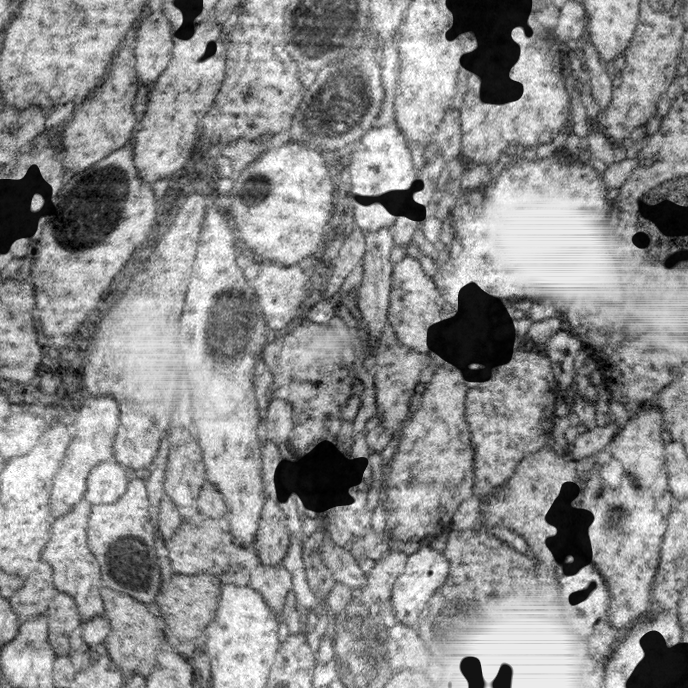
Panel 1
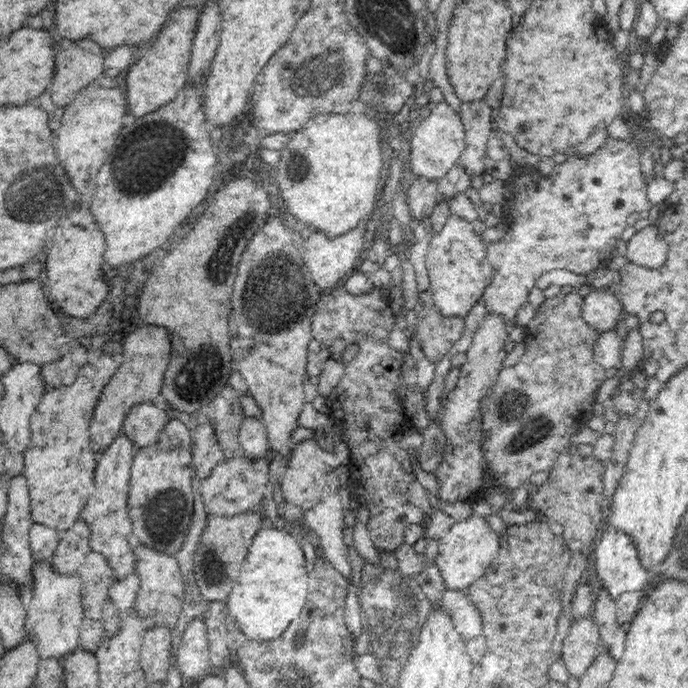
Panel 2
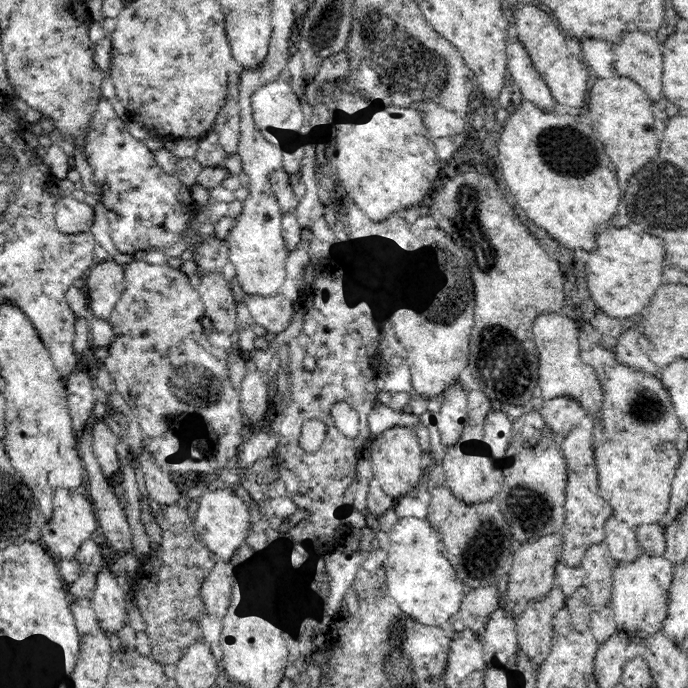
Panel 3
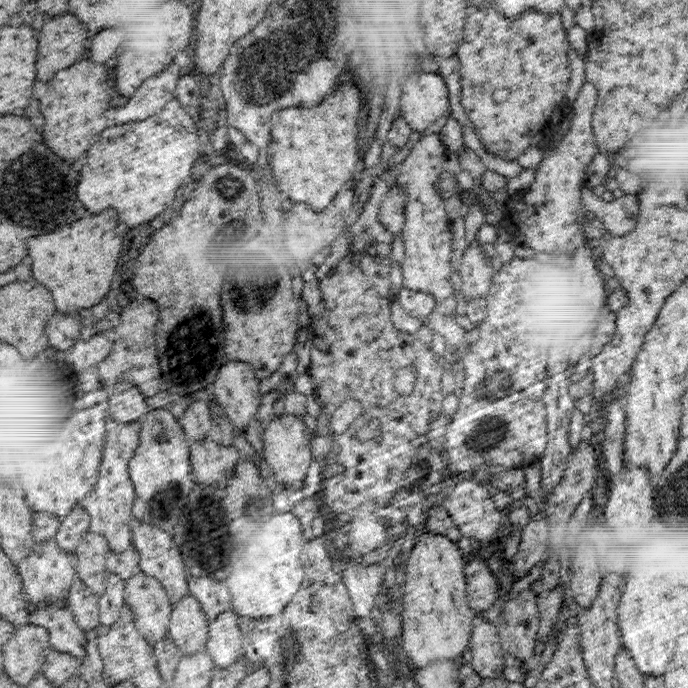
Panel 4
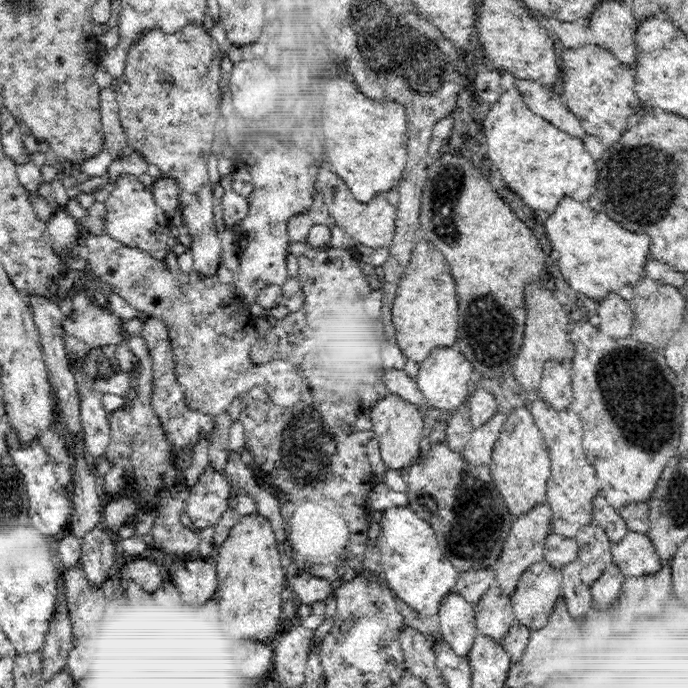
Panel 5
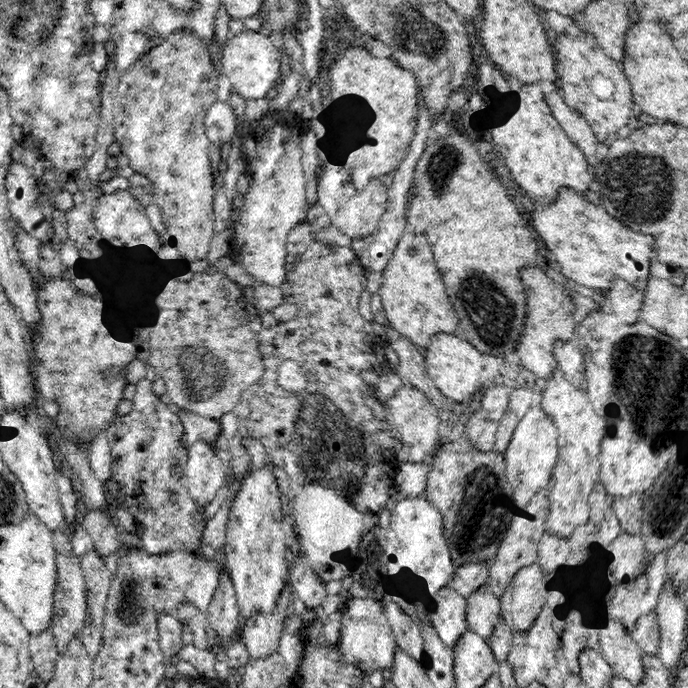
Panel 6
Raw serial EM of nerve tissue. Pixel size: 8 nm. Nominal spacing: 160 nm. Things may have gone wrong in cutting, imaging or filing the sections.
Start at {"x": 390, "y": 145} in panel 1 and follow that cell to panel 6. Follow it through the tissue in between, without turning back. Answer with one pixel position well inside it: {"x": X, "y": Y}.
{"x": 253, "y": 65}

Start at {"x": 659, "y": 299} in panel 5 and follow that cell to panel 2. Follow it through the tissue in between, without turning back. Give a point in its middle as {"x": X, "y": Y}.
{"x": 22, "y": 324}

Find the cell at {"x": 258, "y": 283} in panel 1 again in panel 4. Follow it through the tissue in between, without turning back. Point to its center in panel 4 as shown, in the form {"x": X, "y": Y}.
{"x": 306, "y": 231}

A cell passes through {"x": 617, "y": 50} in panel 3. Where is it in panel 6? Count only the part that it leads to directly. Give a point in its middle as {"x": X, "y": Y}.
{"x": 606, "y": 22}

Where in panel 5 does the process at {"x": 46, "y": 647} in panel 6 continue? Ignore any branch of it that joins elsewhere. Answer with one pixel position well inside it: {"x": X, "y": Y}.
{"x": 28, "y": 674}

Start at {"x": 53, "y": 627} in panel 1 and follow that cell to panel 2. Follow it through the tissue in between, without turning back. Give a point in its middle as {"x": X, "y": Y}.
{"x": 97, "y": 576}

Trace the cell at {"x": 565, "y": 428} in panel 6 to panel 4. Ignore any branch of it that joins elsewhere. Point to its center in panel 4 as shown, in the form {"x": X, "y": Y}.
{"x": 109, "y": 504}

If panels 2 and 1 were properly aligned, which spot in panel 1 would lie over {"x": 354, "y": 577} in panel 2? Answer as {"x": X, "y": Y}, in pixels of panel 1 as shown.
{"x": 326, "y": 618}

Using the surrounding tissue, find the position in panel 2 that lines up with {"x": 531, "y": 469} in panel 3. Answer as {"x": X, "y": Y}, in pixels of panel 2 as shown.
{"x": 173, "y": 469}

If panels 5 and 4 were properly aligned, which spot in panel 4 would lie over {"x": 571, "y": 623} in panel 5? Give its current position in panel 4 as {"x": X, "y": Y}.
{"x": 116, "y": 623}

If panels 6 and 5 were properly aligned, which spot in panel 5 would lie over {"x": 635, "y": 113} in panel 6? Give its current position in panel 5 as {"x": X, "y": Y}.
{"x": 628, "y": 102}

